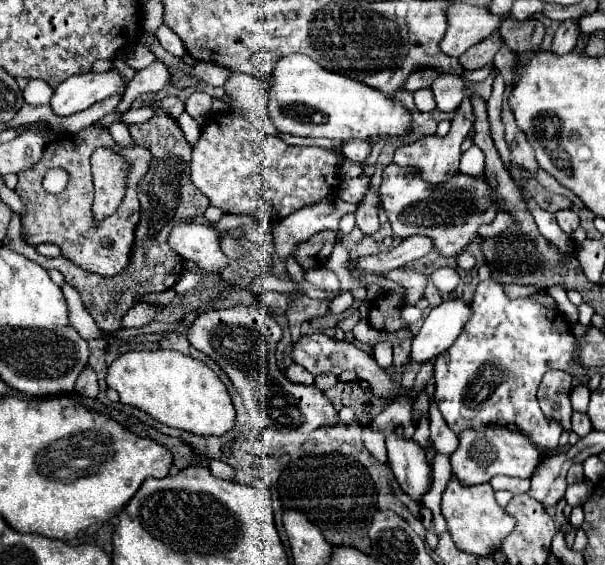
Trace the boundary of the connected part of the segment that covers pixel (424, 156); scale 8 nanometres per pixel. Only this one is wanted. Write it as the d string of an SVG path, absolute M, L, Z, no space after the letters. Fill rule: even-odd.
M463 98L463 102L459 104L459 108L453 112L453 122L451 122L451 130L445 138L439 136L423 136L413 144L405 144L399 146L395 150L395 158L393 162L399 166L413 166L417 170L421 170L423 178L429 184L441 184L445 180L449 180L453 174L457 174L459 170L459 158L461 158L461 142L465 140L465 136L469 134L473 126L473 112L471 112L471 102L469 98Z

